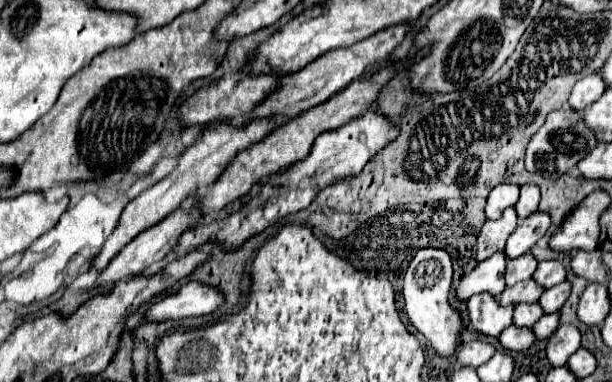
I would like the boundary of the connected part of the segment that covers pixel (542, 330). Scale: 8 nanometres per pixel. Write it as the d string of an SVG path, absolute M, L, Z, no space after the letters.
M556 312L556 314L542 316L542 318L532 326L536 340L546 340L546 338L550 338L550 334L554 334L556 328L558 328L558 312Z

